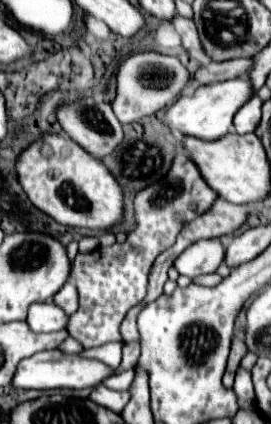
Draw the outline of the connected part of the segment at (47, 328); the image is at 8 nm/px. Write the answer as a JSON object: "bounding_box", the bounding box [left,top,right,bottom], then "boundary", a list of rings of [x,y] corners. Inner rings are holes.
{"bounding_box":[26,300,68,332],"boundary":[[[46,300],[30,306],[26,322],[34,332],[56,332],[66,326],[68,316],[58,304],[54,304],[54,300]]]}

